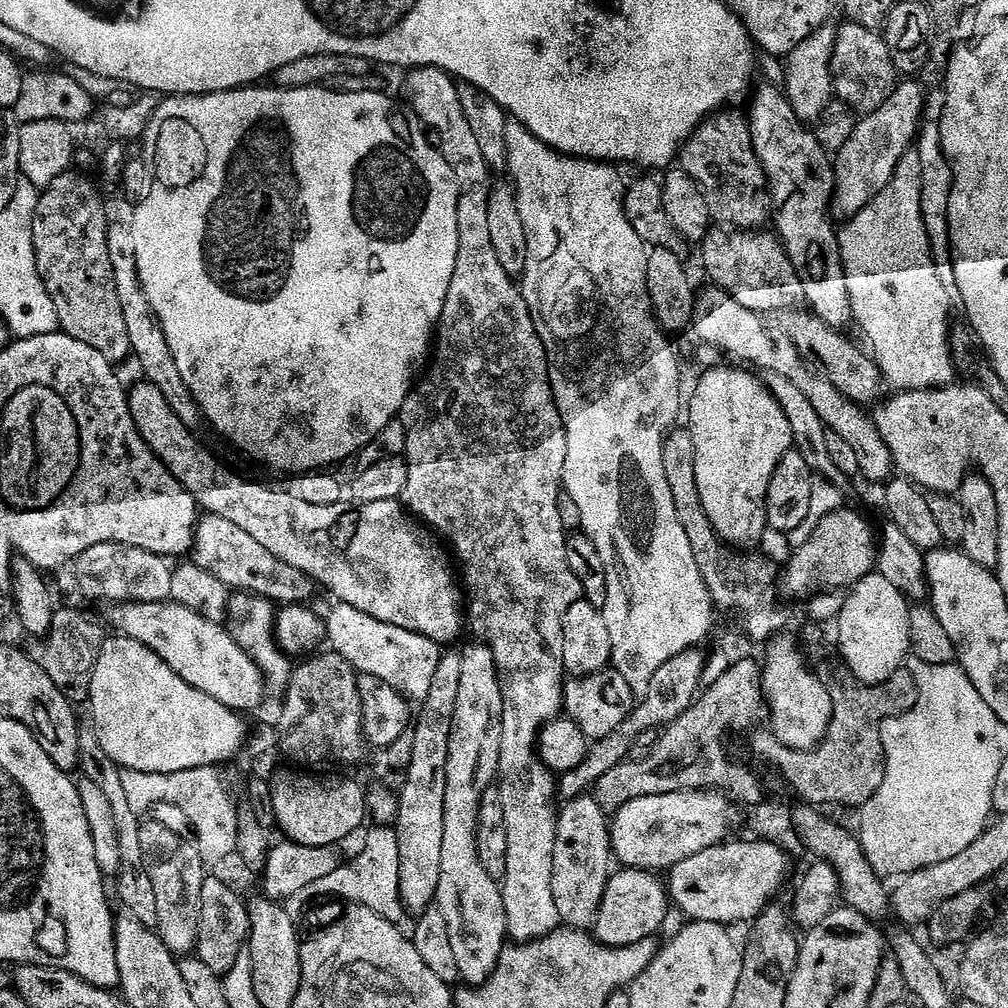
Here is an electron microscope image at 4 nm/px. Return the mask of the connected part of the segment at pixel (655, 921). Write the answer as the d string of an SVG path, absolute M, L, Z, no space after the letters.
M638 868L617 871L609 876L606 894L600 903L600 912L594 921L594 935L601 944L612 948L630 946L634 942L653 939L664 924L670 908L670 896L657 877Z

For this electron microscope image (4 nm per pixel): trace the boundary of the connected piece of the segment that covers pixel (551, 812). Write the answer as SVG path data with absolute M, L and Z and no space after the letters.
M502 728L502 750L500 751L500 775L498 777L498 789L500 788L500 808L504 811L504 836L508 839L508 849L504 852L504 880L502 876L502 891L504 893L504 905L508 915L508 933L515 940L517 945L526 944L535 940L541 940L544 936L549 936L551 932L561 927L562 921L558 914L558 906L554 900L554 890L552 889L552 879L554 878L554 844L556 842L556 818L558 815L558 784L553 773L544 765L543 760L538 755L538 738L522 738L520 730L506 730Z

